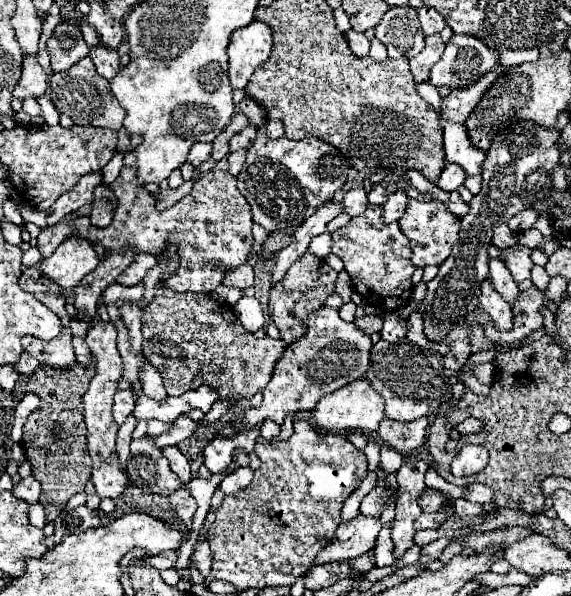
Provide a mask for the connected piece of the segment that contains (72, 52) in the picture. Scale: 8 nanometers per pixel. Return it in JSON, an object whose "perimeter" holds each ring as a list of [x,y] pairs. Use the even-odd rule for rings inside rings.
{"perimeter":[[[60,21],[52,33],[52,37],[46,43],[50,63],[54,71],[70,69],[74,63],[78,63],[82,57],[88,55],[88,45],[82,37],[82,31],[76,23]]]}

